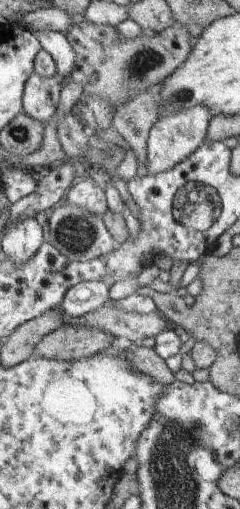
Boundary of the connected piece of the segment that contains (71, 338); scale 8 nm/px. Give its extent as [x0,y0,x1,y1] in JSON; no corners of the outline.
[35,325,114,362]

